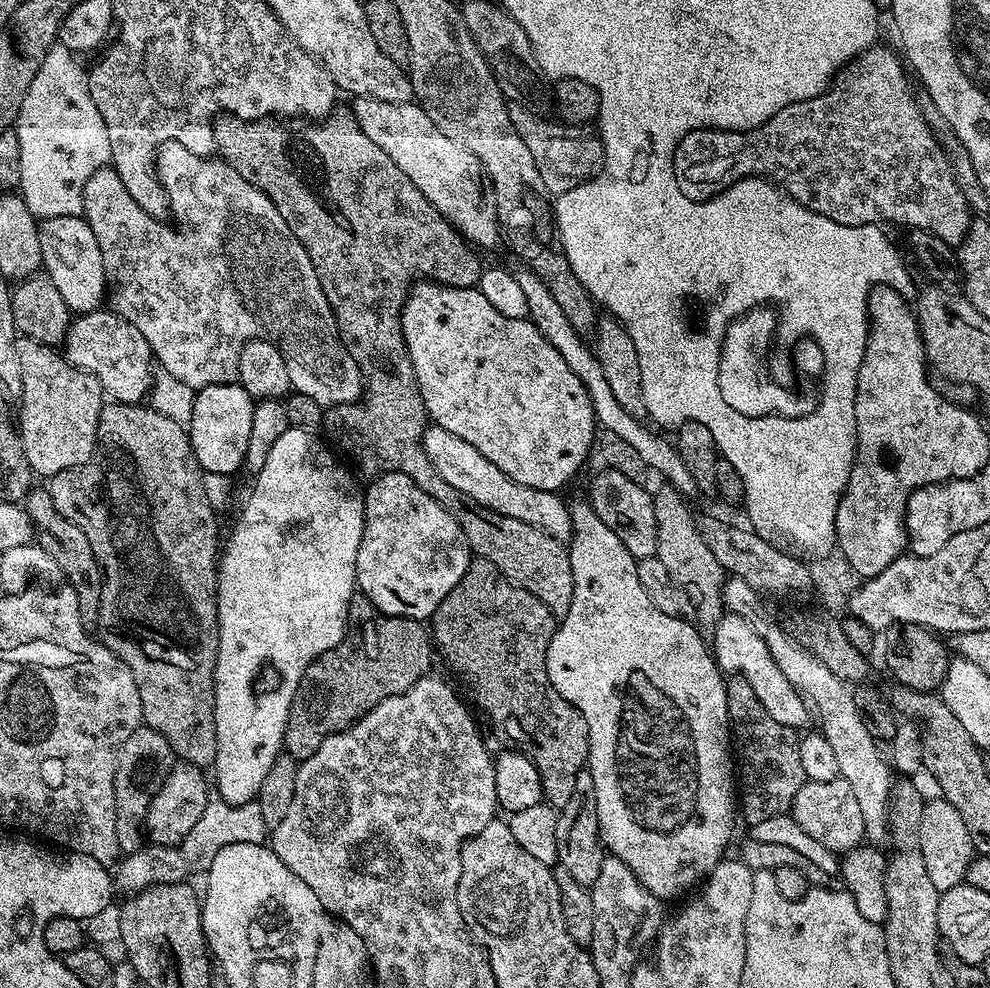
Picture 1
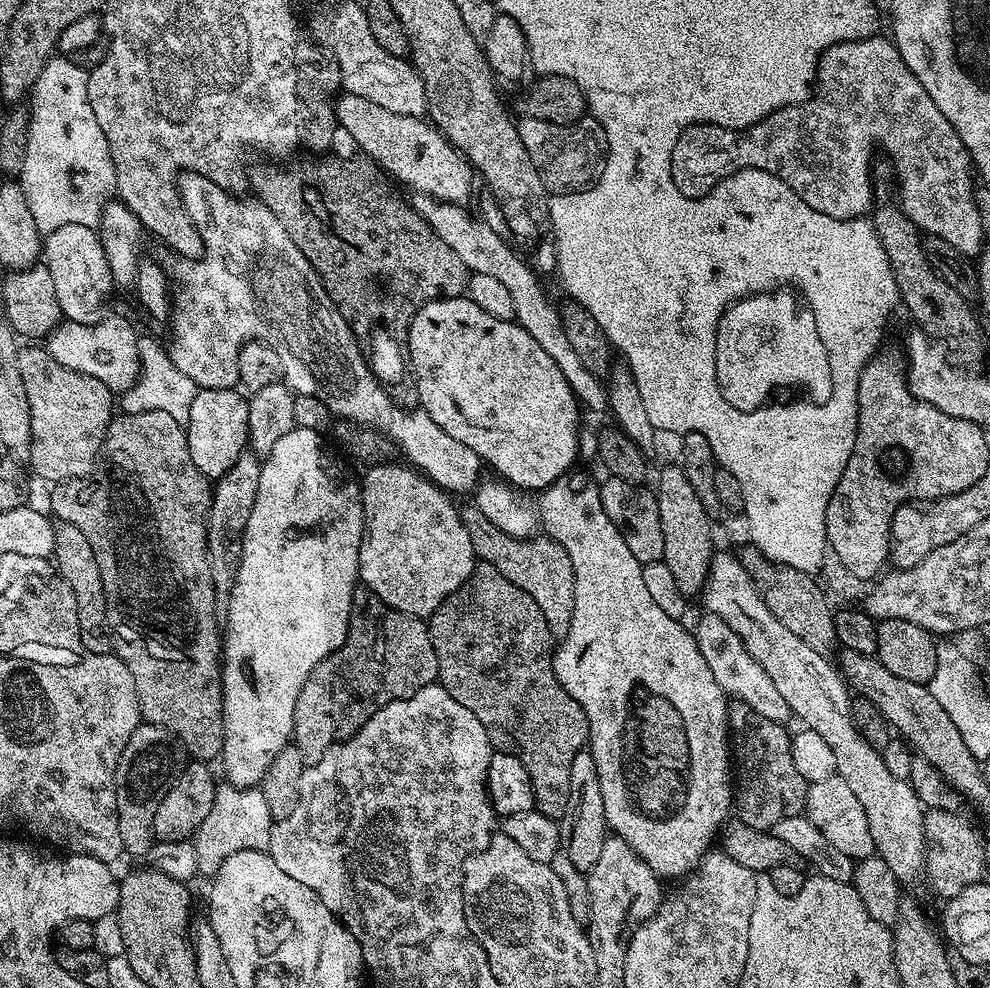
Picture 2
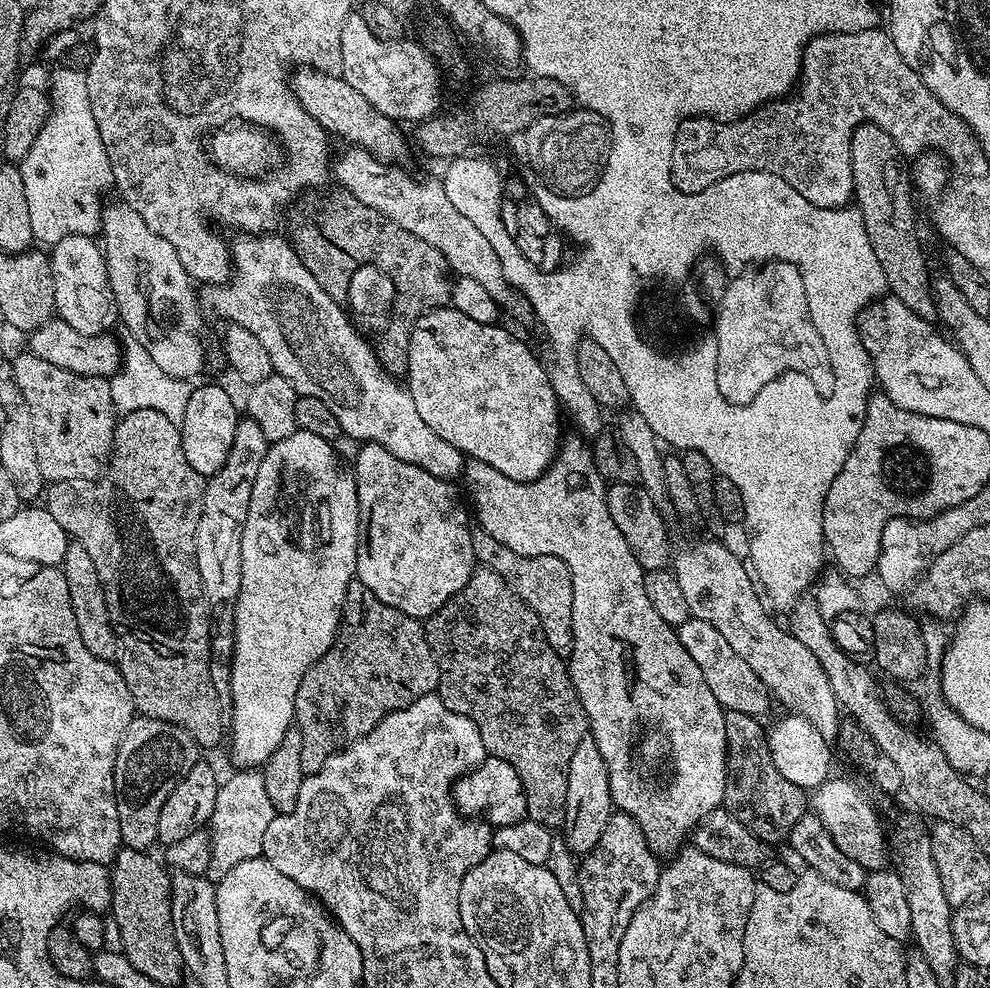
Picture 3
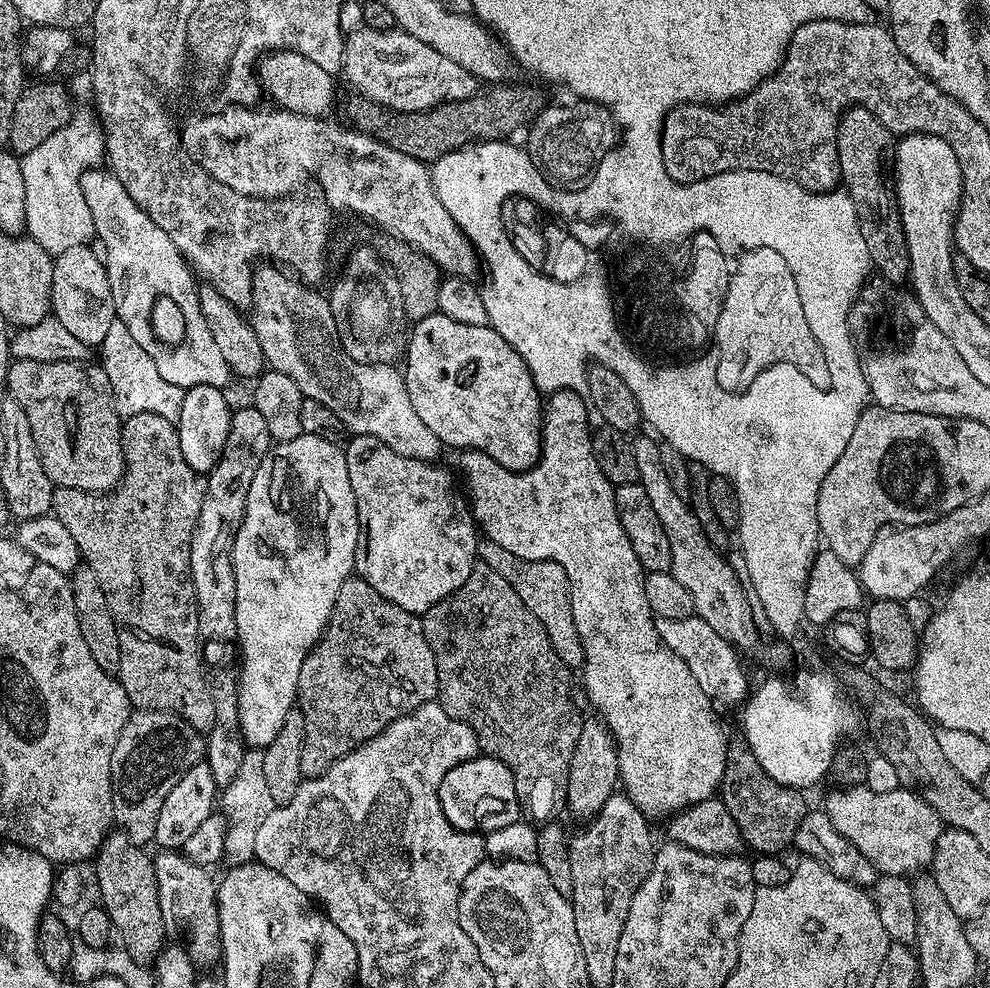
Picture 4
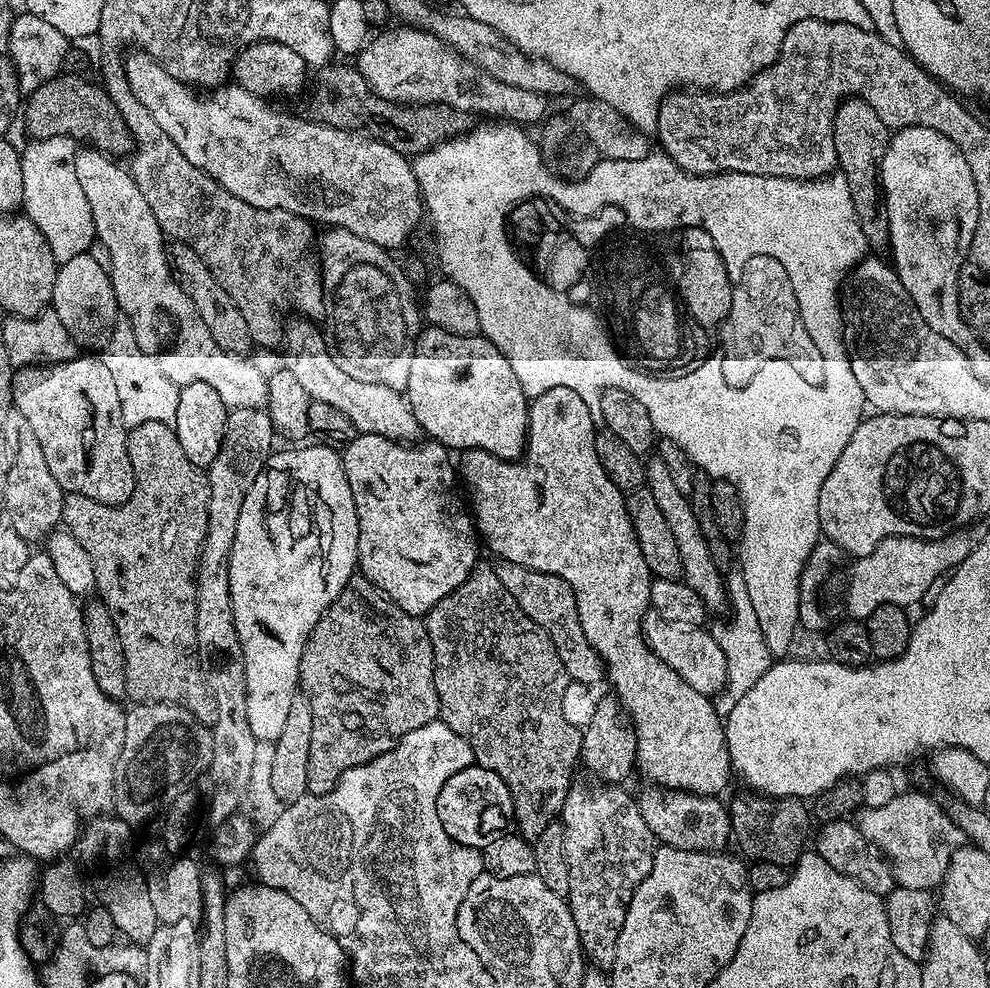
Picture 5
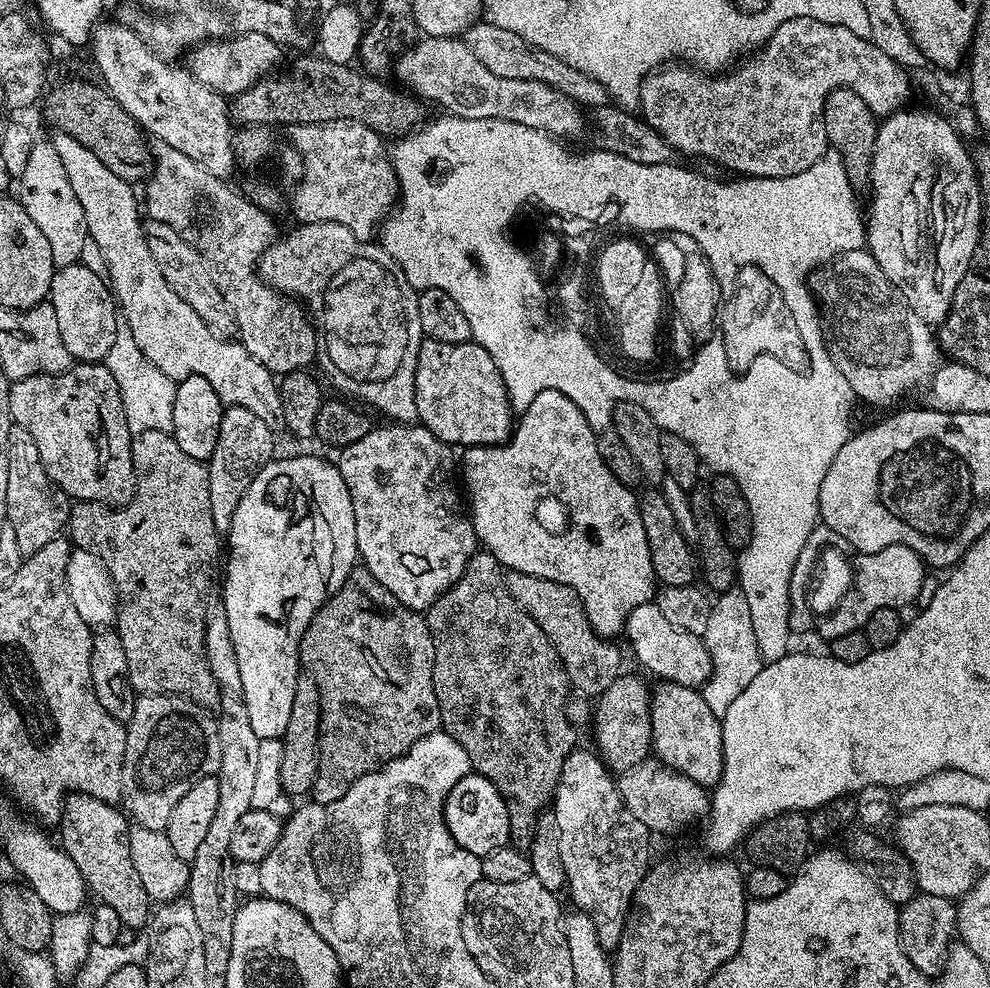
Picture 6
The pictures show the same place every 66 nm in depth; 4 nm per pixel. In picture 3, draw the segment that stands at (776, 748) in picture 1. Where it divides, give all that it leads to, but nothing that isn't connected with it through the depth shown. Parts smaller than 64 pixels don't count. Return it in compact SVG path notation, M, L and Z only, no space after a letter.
M727 710L724 713L726 718L726 746L728 747L728 777L726 778L726 790L724 791L723 807L727 808L729 814L734 818L738 818L738 822L742 822L742 826L746 826L746 830L750 830L759 840L765 840L769 846L776 846L776 843L787 841L788 831L794 826L794 822L798 822L798 818L802 818L809 811L810 796L805 789L794 786L794 782L790 782L790 778L782 778L782 774L778 770L778 766L774 766L772 755L768 749L768 738L766 735L765 725L760 725L761 721L757 717L750 714L742 714L738 710Z

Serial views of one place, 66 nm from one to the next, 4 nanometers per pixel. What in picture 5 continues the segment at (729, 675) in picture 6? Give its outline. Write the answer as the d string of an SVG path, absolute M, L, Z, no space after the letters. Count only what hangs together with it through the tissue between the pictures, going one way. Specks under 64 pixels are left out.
M739 565L730 566L725 575L725 588L728 594L727 605L730 616L726 620L718 621L714 626L711 625L710 628L712 637L718 642L718 646L722 647L722 652L726 654L727 683L713 699L715 710L722 718L727 718L738 704L739 699L762 678L763 674L766 674L766 670L771 668L774 663L774 657L766 646L759 619L746 591L745 579L742 578Z

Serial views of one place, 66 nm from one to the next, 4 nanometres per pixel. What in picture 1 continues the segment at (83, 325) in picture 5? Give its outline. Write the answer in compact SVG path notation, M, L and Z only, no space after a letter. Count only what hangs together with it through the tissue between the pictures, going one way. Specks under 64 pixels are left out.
M63 216L45 221L40 224L40 241L43 271L54 282L58 294L62 294L68 311L73 314L97 311L105 303L106 285L102 250L98 250L98 238L94 238L87 220L81 216Z

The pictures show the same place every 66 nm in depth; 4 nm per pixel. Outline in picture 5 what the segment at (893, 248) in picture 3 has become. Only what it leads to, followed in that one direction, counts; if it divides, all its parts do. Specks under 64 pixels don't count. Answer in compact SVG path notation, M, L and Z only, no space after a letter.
M859 98L841 100L834 114L832 129L836 163L839 172L846 178L846 186L850 186L854 214L858 214L858 222L862 226L869 249L880 252L888 245L888 214L884 210L880 187L880 163L886 154L890 130L884 125L882 118L874 114L874 106Z

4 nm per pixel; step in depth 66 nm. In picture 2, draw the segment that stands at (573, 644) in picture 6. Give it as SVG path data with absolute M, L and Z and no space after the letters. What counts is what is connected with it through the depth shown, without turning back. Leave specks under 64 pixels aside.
M475 506L461 507L460 517L472 539L477 561L494 566L498 574L526 590L526 594L538 602L538 610L542 610L542 618L546 618L553 637L563 638L570 630L570 618L574 618L574 566L570 554L551 538L536 540L506 535Z

